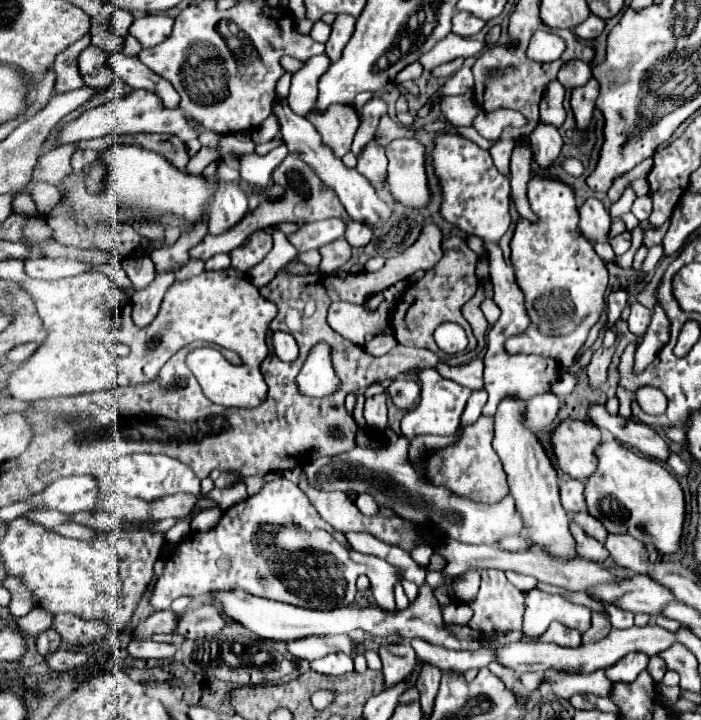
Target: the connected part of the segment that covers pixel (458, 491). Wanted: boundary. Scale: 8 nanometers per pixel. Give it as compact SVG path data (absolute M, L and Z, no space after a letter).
M480 416L474 424L462 426L458 430L456 442L446 448L432 450L424 460L424 478L434 486L444 486L456 496L470 498L474 502L494 504L500 502L508 494L506 472L498 454L492 448L494 438L494 420L488 416Z

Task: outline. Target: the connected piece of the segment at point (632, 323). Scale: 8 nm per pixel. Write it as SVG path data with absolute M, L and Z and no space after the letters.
M632 304L630 306L630 316L628 316L628 328L634 336L642 338L650 326L650 310L644 308L642 304Z

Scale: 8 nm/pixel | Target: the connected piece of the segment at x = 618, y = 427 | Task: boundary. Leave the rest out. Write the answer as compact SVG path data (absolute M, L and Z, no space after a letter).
M594 404L590 410L590 420L602 428L608 430L616 440L622 440L624 444L630 444L632 448L638 448L638 452L642 452L648 458L654 460L662 460L666 462L670 456L670 448L666 444L666 440L650 426L638 422L638 420L628 420L622 416L612 416L606 412L604 406Z

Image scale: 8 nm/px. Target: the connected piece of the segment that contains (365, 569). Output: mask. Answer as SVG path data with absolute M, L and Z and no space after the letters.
M278 478L270 484L266 484L256 496L250 496L242 500L240 504L228 508L218 522L218 526L206 534L194 534L188 536L176 552L166 560L164 574L158 578L154 592L152 592L152 606L156 610L168 610L170 604L178 596L192 596L192 598L206 598L214 594L216 590L244 590L254 596L262 596L268 600L280 600L302 608L314 608L314 610L330 610L330 608L342 608L350 606L356 594L356 578L360 574L366 574L370 580L374 599L380 608L394 610L394 586L402 580L400 572L368 554L360 554L350 548L344 534L338 530L332 530L320 514L310 506L310 500L306 494L290 480Z

